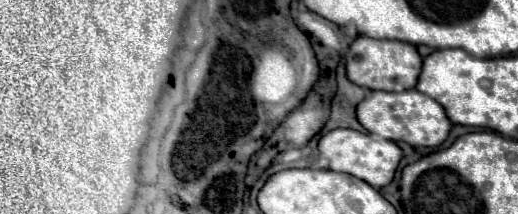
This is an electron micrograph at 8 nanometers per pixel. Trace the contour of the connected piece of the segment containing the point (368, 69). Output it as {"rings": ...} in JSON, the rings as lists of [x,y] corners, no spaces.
{"rings":[[[359,36],[351,44],[345,56],[347,78],[351,82],[371,90],[387,90],[387,92],[403,92],[403,90],[415,88],[421,74],[421,64],[423,64],[423,58],[419,56],[413,44],[399,42],[399,40],[375,40],[369,36]]]}

